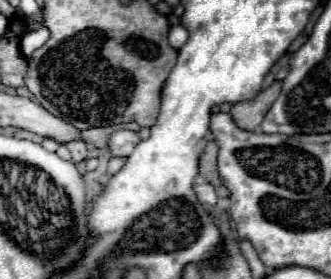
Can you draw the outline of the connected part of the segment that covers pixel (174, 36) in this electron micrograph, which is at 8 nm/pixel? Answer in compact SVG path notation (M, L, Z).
M181 23L173 25L171 31L169 31L169 43L171 43L171 47L175 47L175 49L181 49L181 47L185 45L187 37L189 37L189 31L187 31Z

